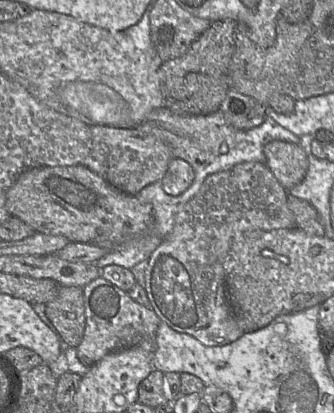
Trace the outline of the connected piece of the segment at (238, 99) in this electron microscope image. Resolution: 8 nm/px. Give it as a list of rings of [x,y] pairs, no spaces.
[[[229,89],[218,110],[234,128],[248,130],[261,125],[267,116],[267,107],[252,97]]]

